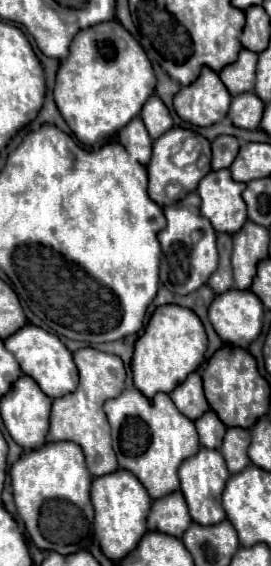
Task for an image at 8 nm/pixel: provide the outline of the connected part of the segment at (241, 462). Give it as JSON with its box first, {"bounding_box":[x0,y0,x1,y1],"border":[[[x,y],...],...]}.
{"bounding_box":[221,428,251,474],"border":[[[227,428],[227,434],[225,434],[223,446],[221,446],[221,454],[223,454],[225,464],[231,474],[241,472],[249,464],[249,456],[247,456],[249,442],[251,442],[249,430]]]}

